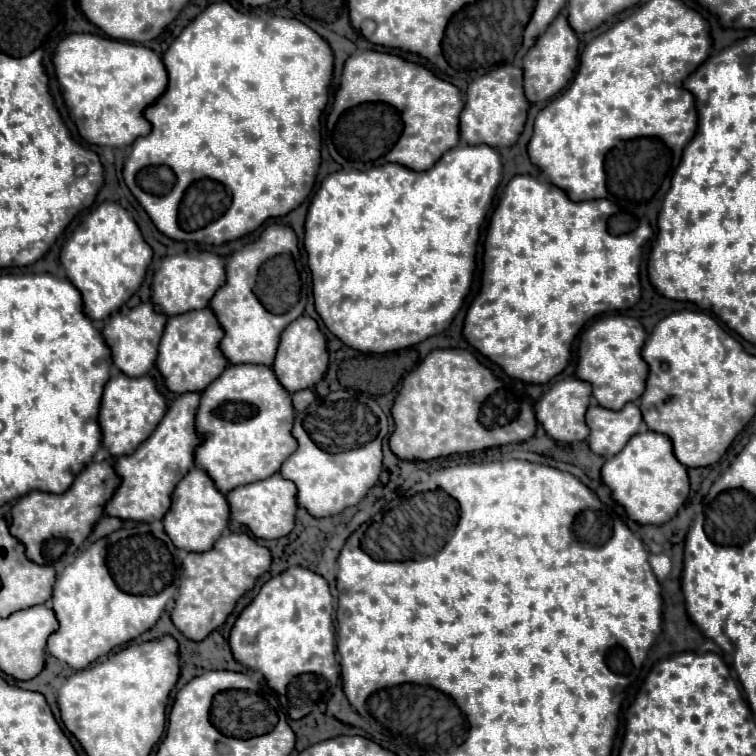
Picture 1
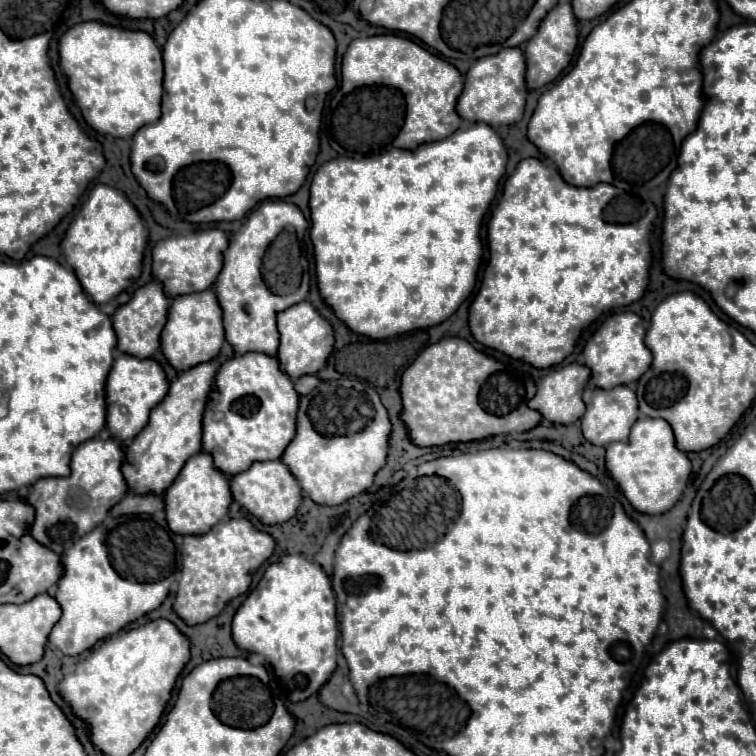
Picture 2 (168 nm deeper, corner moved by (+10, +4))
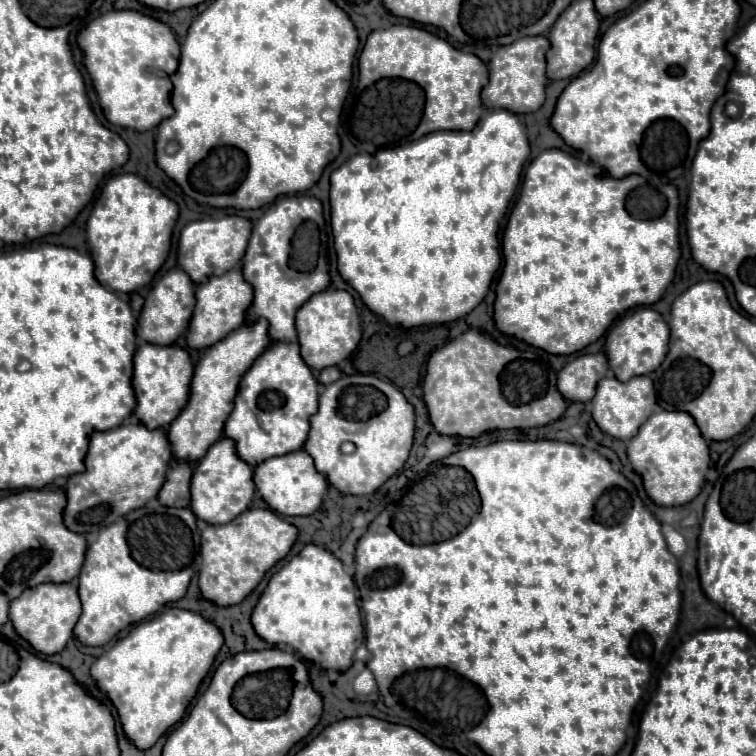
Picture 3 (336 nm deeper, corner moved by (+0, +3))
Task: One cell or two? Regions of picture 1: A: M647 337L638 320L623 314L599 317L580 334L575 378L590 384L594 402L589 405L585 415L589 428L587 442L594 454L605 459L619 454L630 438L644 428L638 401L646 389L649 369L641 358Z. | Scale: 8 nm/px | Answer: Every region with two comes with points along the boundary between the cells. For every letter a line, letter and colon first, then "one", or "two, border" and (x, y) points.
A: two, border (593, 403), (614, 410), (621, 408), (631, 400), (637, 403)

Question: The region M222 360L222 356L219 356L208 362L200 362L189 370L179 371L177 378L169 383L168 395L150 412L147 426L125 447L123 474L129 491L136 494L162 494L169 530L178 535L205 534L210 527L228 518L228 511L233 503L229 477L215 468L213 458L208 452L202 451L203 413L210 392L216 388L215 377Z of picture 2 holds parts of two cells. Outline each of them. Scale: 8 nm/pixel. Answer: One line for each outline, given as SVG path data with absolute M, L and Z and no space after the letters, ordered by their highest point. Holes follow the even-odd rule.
M219 356L208 362L200 362L200 364L192 366L189 370L179 371L177 378L169 383L168 395L152 409L147 426L138 433L136 438L126 444L123 474L126 477L129 491L136 492L136 494L162 494L172 485L188 459L202 451L203 413L210 392L216 388L215 377L222 360L222 356Z
M204 451L188 459L172 485L162 495L169 530L178 535L205 534L210 527L228 518L233 503L229 477L215 468L212 456Z

